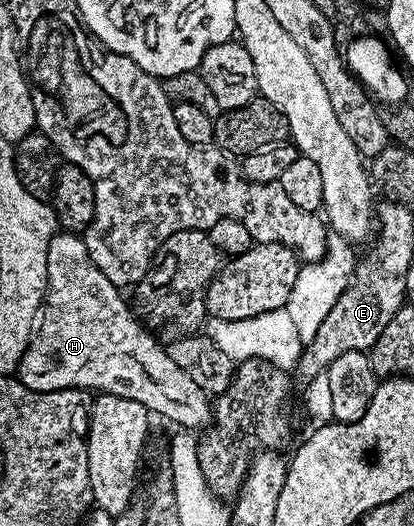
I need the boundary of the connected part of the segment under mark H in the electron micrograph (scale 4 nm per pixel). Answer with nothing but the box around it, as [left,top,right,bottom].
[17,231,213,431]

